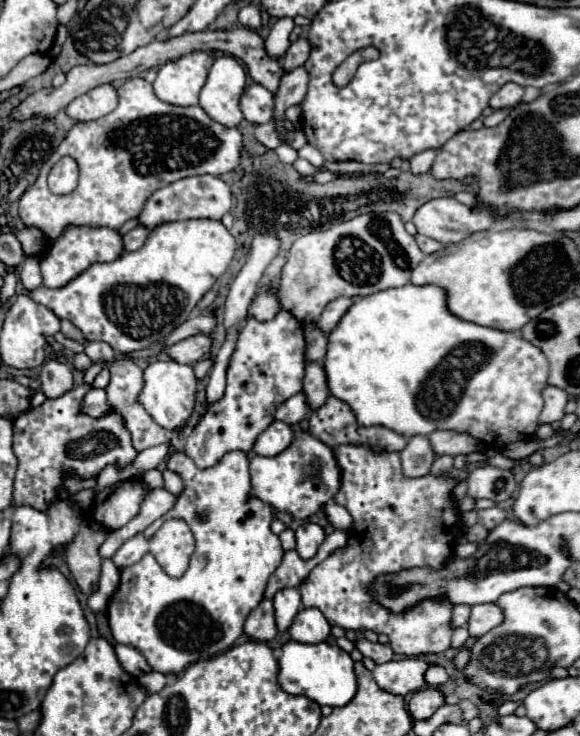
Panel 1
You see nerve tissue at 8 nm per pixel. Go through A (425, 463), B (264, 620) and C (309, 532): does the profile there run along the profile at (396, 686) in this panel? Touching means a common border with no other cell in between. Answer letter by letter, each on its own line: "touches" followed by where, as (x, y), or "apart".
A: apart
B: apart
C: apart

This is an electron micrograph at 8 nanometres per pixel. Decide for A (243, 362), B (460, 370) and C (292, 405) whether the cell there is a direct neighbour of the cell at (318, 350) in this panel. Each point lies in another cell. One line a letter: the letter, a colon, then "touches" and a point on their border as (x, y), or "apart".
A: touches (305, 343)
B: touches (326, 347)
C: apart

